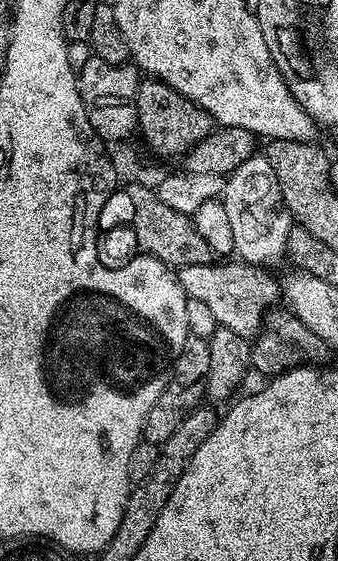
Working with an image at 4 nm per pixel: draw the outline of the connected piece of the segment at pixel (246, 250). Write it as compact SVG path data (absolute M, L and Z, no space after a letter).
M267 155L251 156L238 170L227 177L222 195L230 227L234 234L235 255L245 264L263 265L267 256L276 256L285 251L288 232L294 226L292 215L284 205L278 178L270 166Z

